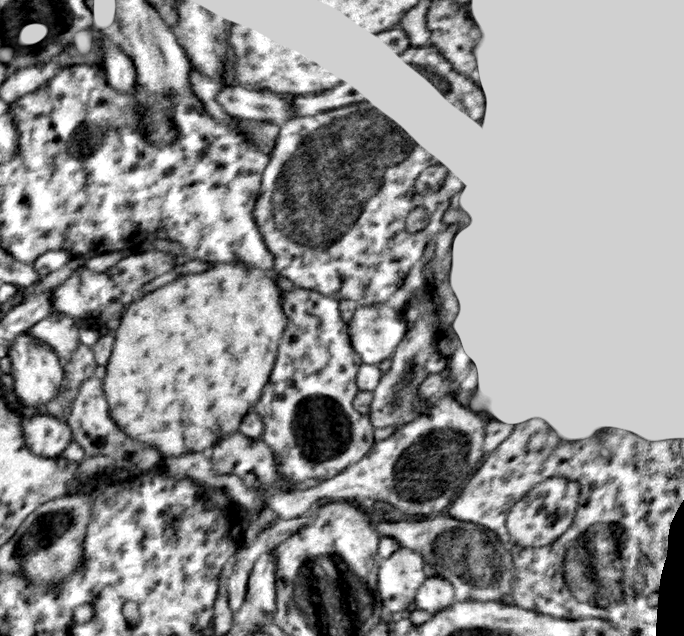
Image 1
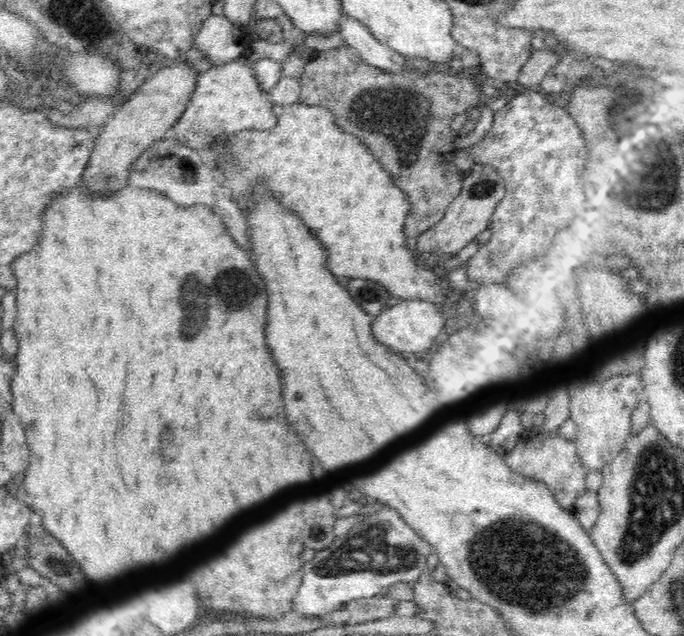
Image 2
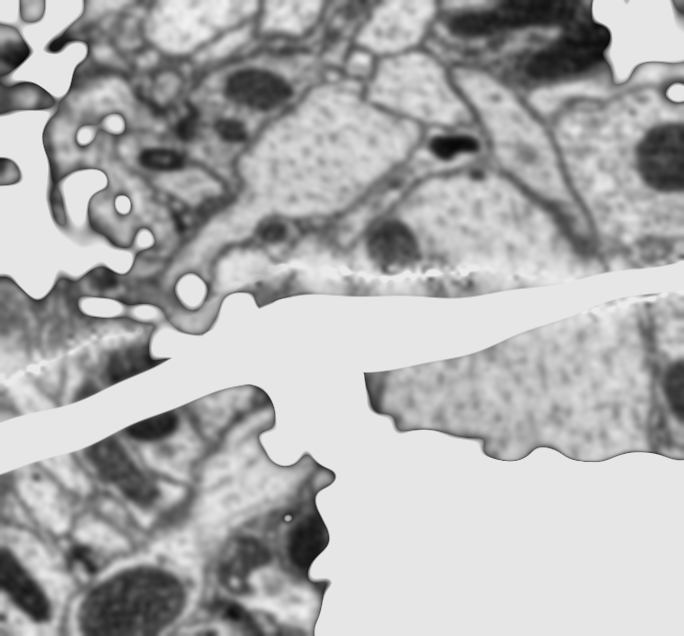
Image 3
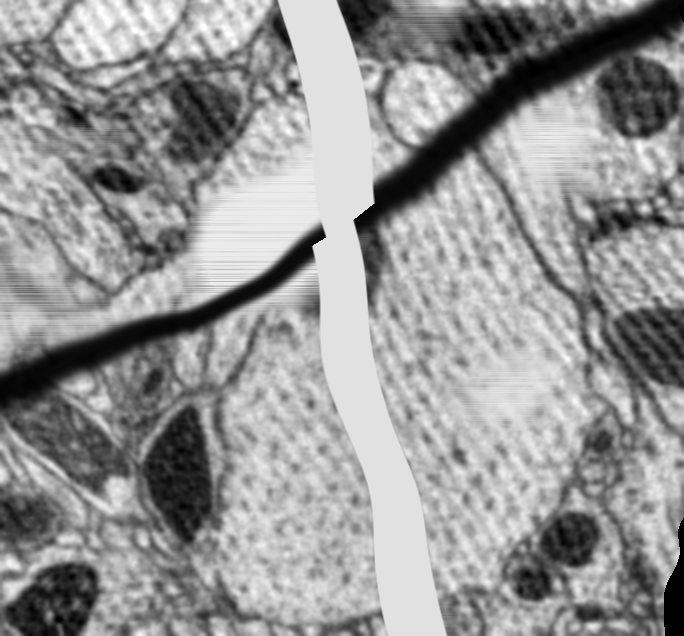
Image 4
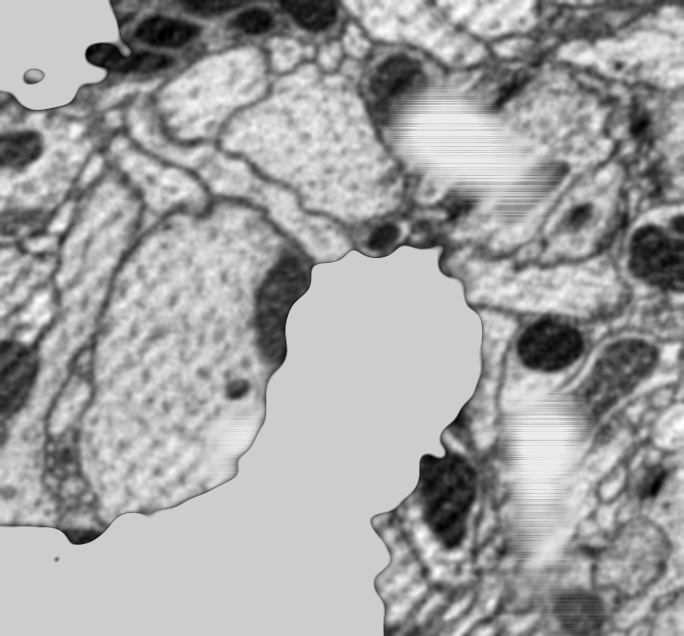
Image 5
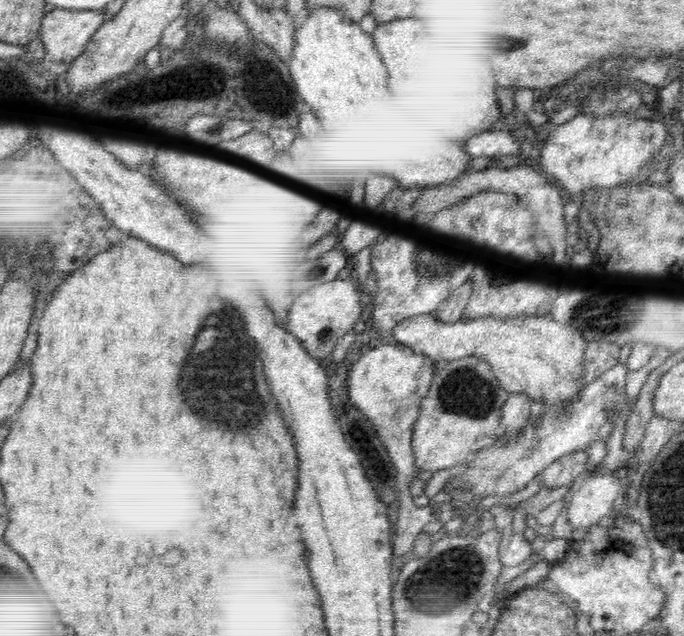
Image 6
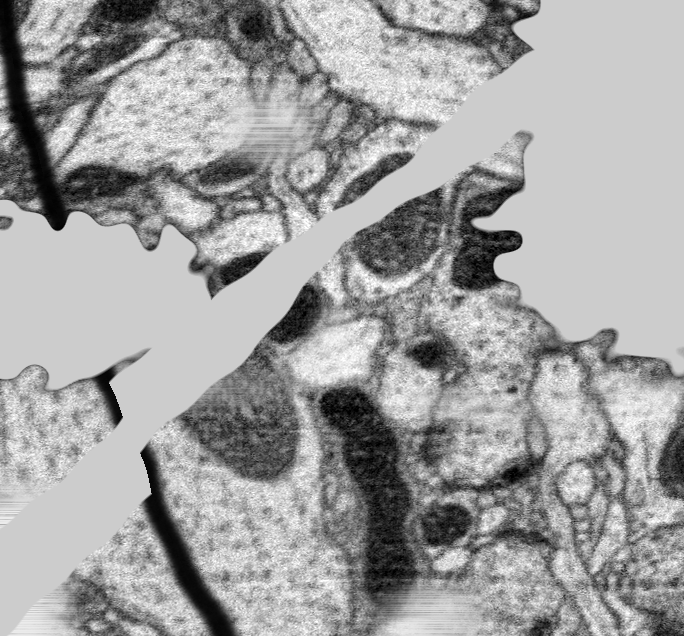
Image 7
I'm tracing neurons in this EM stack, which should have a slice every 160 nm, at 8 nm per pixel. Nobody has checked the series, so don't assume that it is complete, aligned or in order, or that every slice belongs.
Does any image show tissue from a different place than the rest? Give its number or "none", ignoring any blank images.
1

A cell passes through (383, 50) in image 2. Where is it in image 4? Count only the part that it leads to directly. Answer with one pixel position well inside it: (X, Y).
(105, 77)

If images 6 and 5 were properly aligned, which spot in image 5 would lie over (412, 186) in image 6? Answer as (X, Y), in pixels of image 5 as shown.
(472, 93)

